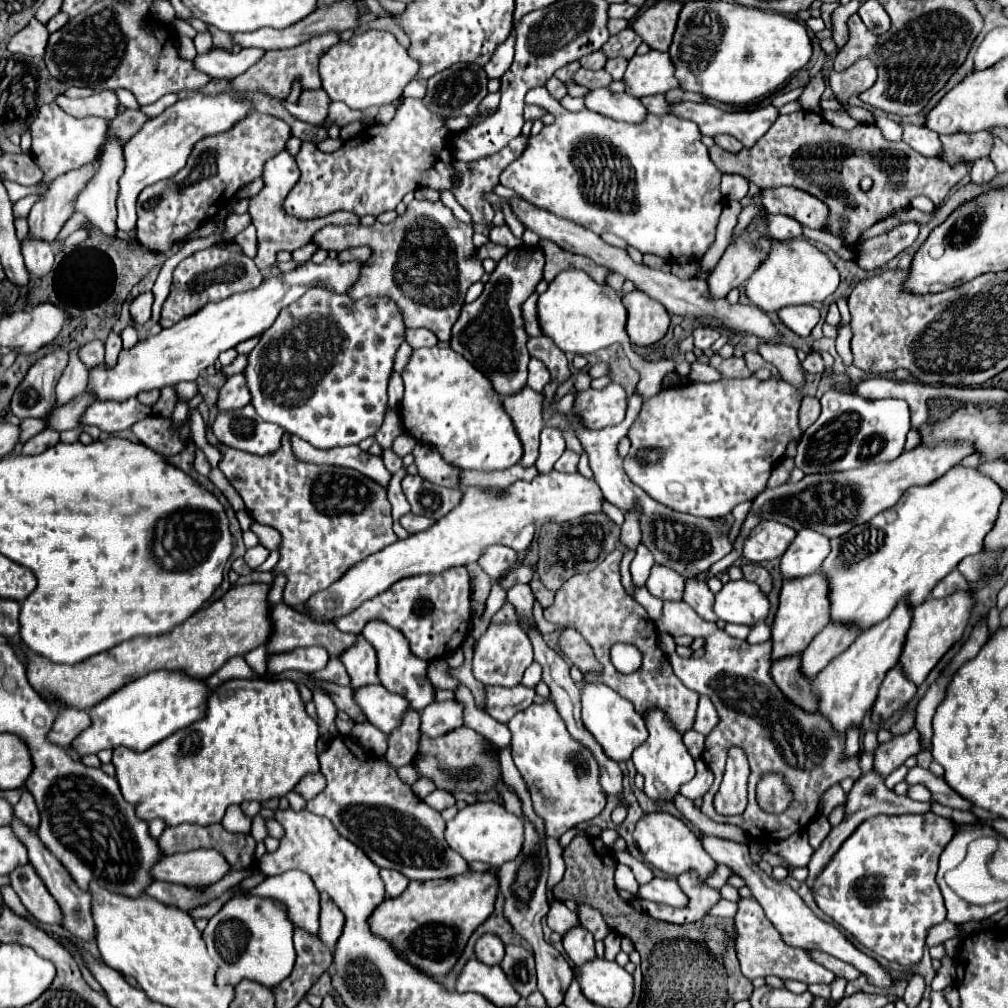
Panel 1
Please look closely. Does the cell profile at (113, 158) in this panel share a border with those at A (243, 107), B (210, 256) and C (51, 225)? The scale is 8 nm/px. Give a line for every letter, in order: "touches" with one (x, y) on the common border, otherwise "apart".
A: touches (118, 190)
B: apart
C: touches (81, 188)

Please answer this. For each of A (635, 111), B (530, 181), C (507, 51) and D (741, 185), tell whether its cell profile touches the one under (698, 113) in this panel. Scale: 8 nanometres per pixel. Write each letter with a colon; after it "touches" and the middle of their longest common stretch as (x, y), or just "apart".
A: apart
B: touches (687, 120)
C: apart
D: apart

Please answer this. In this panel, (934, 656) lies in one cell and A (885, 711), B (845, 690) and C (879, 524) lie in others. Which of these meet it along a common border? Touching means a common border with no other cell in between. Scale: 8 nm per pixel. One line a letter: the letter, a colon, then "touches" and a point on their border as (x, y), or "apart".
A: touches (906, 676)
B: touches (906, 636)
C: touches (922, 602)

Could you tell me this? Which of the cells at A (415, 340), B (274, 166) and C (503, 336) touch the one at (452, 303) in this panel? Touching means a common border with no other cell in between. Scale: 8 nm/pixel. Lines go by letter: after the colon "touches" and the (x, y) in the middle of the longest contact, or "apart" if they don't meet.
A: touches (425, 328)
B: touches (333, 224)
C: touches (455, 322)

